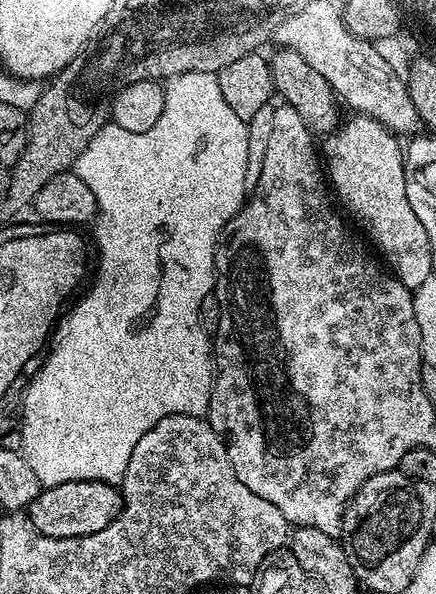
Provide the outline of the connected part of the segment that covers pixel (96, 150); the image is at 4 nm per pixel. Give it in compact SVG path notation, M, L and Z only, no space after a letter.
M183 73L173 77L164 85L164 94L166 105L162 107L158 123L154 123L150 131L135 133L115 127L100 129L98 135L90 139L86 151L82 151L74 166L74 172L80 176L82 183L86 183L86 187L94 191L97 211L94 218L96 253L100 256L100 266L96 269L96 286L76 306L73 304L66 315L61 316L54 330L54 340L47 350L48 358L43 358L39 371L31 377L28 388L22 394L24 421L22 417L22 424L18 429L24 445L22 452L30 467L34 467L34 475L38 475L41 486L44 487L71 481L119 482L130 463L130 455L138 439L142 439L146 431L153 429L162 419L179 413L204 417L208 411L214 384L214 345L210 340L209 330L208 333L204 330L205 322L200 308L207 297L213 296L214 286L218 281L216 255L224 228L246 200L246 190L249 188L246 183L248 126L242 118L234 115L232 108L226 104L226 99L222 99L220 79L215 73Z

